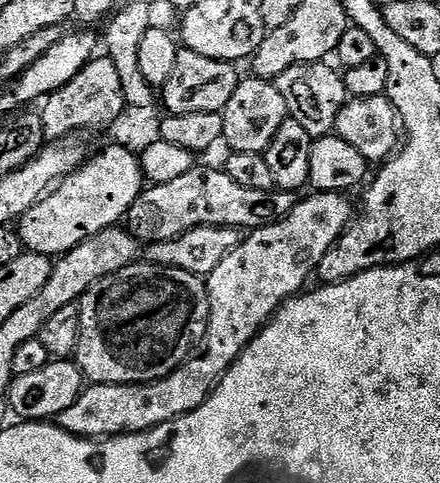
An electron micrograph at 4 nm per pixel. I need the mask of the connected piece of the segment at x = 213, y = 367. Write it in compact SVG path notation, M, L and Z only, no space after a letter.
M339 192L312 194L309 200L301 199L297 202L294 210L282 222L249 231L241 239L240 245L230 254L226 254L226 258L222 258L222 262L218 262L218 266L214 266L214 270L206 277L212 313L208 319L208 335L203 351L189 358L181 368L175 368L166 378L152 380L149 384L92 384L85 387L78 402L74 402L74 406L70 406L70 410L66 410L58 418L59 427L70 434L85 438L129 436L148 432L151 428L198 410L198 406L207 402L209 394L220 379L232 369L233 362L240 359L244 347L261 332L277 310L292 297L305 291L304 283L313 279L316 267L322 262L326 250L334 246L334 242L354 219L352 204L348 199L347 195Z

